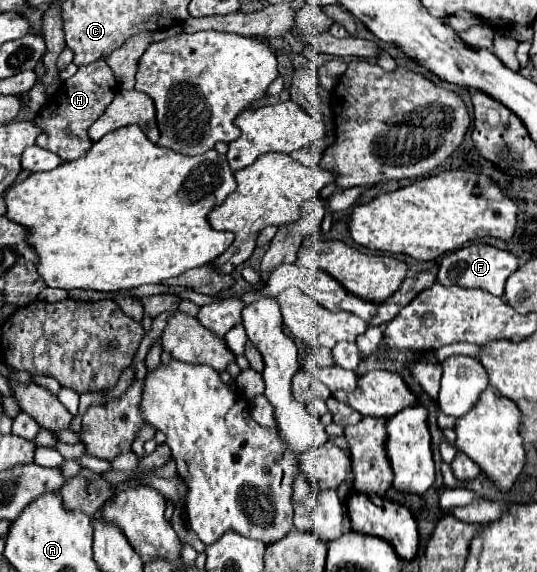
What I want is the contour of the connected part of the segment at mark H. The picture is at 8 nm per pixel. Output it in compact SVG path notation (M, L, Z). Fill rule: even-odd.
M99 58L97 62L91 62L87 66L81 66L75 72L75 76L63 82L57 96L35 114L33 122L41 128L41 134L35 144L49 152L55 152L61 160L77 160L85 156L93 144L91 138L87 136L87 128L111 104L113 92L115 92L115 80L113 80L113 72L105 64L105 58Z

